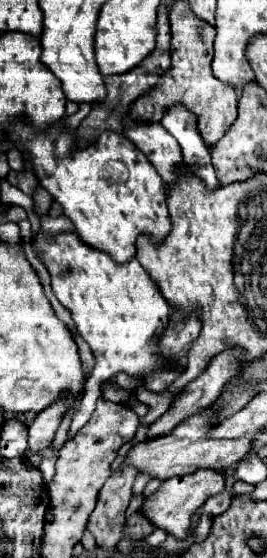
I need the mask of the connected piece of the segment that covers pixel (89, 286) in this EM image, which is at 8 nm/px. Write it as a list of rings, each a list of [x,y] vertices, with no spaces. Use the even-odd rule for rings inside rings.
[[[40,230],[32,236],[32,248],[52,276],[52,290],[56,298],[72,312],[78,332],[96,356],[96,366],[84,386],[84,400],[68,430],[68,436],[72,438],[90,420],[96,400],[100,398],[98,384],[102,380],[110,380],[118,372],[146,376],[156,366],[164,364],[164,358],[158,354],[156,340],[164,332],[172,308],[160,296],[160,288],[156,288],[156,282],[148,278],[148,272],[144,272],[136,258],[116,264],[116,260],[112,260],[106,252],[86,246],[76,232],[48,236]]]

